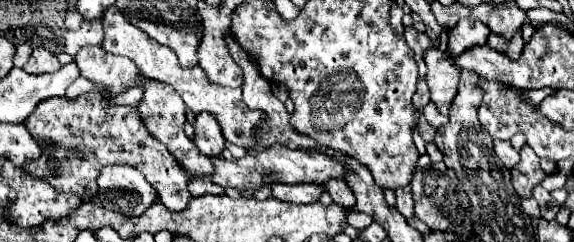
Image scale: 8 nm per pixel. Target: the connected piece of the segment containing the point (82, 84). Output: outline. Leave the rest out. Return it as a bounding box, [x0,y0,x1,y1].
[65,76,107,99]

